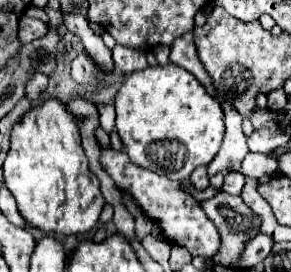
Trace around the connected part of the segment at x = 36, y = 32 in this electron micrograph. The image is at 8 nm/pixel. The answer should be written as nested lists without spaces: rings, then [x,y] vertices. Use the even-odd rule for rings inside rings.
[[[23,16],[21,22],[19,22],[19,40],[21,40],[23,44],[33,42],[35,38],[39,40],[39,38],[43,38],[43,36],[47,34],[47,30],[49,30],[49,26],[47,26],[43,20]]]

